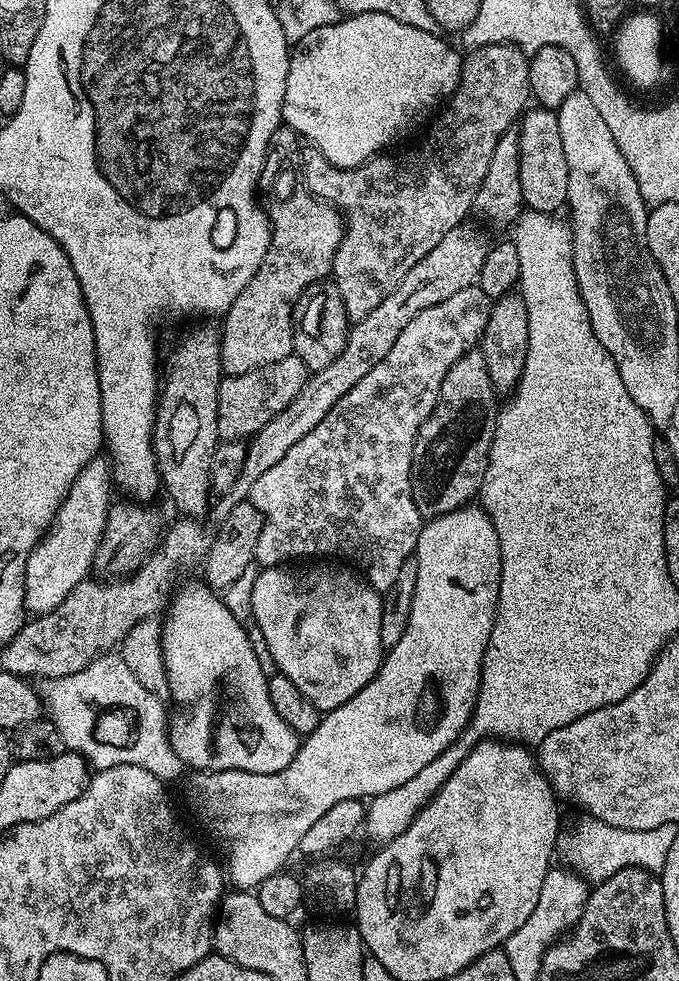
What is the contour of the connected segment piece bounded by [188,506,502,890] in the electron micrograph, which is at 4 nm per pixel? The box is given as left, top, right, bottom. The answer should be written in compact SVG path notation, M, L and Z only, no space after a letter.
M465 506L450 514L434 516L420 529L414 558L418 562L418 582L414 586L414 602L410 610L410 622L406 626L406 634L402 634L398 646L387 649L386 655L380 661L380 668L376 672L375 678L366 686L362 686L362 690L358 690L358 694L354 694L354 698L350 698L350 702L342 702L342 706L321 715L315 730L309 736L301 739L300 748L294 754L294 762L290 762L290 766L286 766L286 770L278 770L274 774L254 774L246 770L222 770L221 772L196 770L191 773L192 777L188 780L188 796L192 799L192 808L196 811L197 818L204 823L205 830L220 843L220 848L224 851L225 861L223 860L223 863L226 865L226 876L233 889L255 890L259 888L262 882L266 882L266 878L270 878L275 872L281 871L287 865L284 863L291 858L292 852L294 856L300 847L302 834L306 834L306 830L310 830L312 823L316 819L322 818L322 814L326 814L326 810L330 810L330 806L336 805L337 802L386 794L390 790L394 790L394 786L402 786L402 782L414 778L414 774L418 774L418 770L430 766L430 762L434 762L434 758L438 758L438 754L442 754L442 750L446 750L446 746L453 744L470 722L480 689L482 662L488 649L492 627L496 621L500 575L502 574L498 530L494 530L494 522L480 506Z

